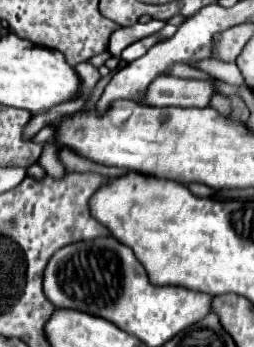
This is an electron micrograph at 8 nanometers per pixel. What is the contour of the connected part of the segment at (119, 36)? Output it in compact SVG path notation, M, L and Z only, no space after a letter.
M153 19L153 21L145 23L145 25L143 25L143 23L135 23L135 25L121 27L121 29L117 29L117 31L111 35L111 39L109 39L109 49L111 49L111 53L113 53L115 57L119 57L119 53L123 51L123 47L135 43L137 39L143 39L145 35L157 33L163 25L165 25L163 21L155 21L155 19Z

